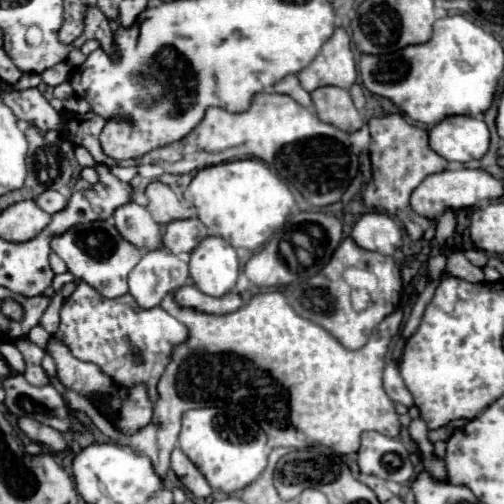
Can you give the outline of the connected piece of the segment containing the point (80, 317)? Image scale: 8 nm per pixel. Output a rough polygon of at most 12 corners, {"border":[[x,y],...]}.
{"border":[[80,282],[56,338],[152,402],[188,328],[130,294],[108,300]]}

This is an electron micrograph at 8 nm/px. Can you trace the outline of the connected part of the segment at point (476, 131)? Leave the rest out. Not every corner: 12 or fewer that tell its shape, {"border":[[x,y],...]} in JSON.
{"border":[[446,118],[430,130],[448,162],[480,160],[490,148],[482,118]]}

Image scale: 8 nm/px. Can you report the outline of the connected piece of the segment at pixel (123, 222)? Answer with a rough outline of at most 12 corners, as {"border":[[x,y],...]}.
{"border":[[136,202],[114,214],[120,236],[136,248],[160,250],[162,228]]}

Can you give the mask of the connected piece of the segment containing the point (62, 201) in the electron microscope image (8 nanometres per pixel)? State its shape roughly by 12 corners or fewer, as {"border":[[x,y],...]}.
{"border":[[46,190],[36,198],[44,212],[56,214],[68,204],[62,192]]}

